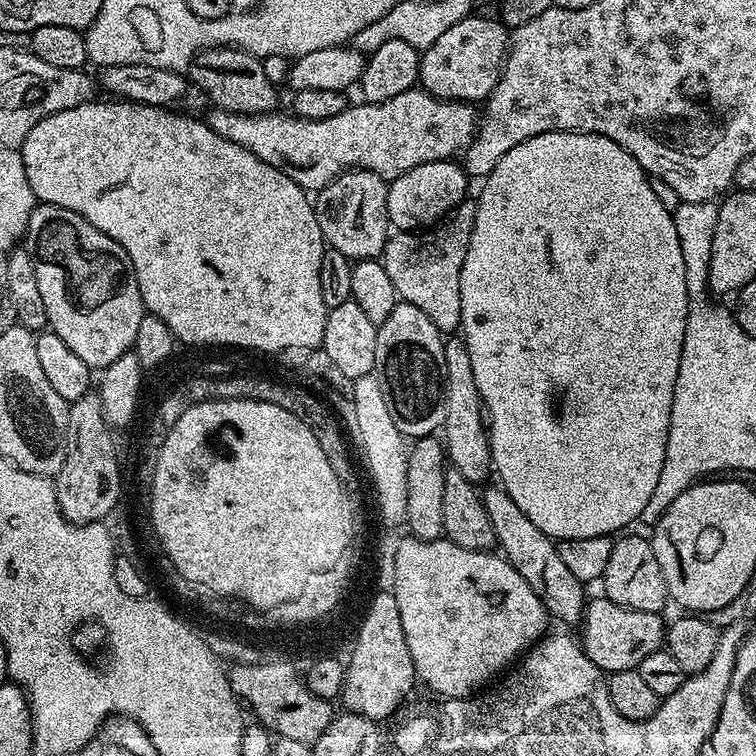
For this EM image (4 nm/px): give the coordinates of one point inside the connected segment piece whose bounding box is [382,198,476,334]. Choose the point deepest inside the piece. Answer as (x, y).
(426, 266)

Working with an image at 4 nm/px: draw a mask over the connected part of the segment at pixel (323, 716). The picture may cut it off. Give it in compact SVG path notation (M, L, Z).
M252 662L231 669L228 672L228 681L237 700L247 707L249 704L253 714L256 715L253 717L263 725L271 726L279 738L294 738L311 746L318 738L322 738L322 734L326 734L326 726L330 726L334 715L333 705L329 701L318 698L308 689L301 670L276 665L276 663L264 665Z

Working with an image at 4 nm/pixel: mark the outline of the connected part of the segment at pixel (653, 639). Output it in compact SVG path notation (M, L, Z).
M589 599L585 603L578 639L590 662L594 662L601 673L637 669L644 658L662 648L666 640L666 620L661 613L630 610L626 606L618 606L618 602L613 600L599 599Z

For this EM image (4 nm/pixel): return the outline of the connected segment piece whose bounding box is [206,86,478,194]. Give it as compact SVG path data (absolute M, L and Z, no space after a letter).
M417 86L398 94L398 98L390 98L390 102L369 104L359 102L353 106L345 106L334 118L321 120L301 120L295 114L283 116L280 110L259 112L247 116L241 112L222 112L212 110L206 116L206 122L222 138L250 150L259 160L274 166L309 194L320 192L330 182L334 182L343 172L364 168L367 172L378 174L391 182L408 170L413 170L423 163L435 160L447 160L463 153L472 141L478 127L478 112L471 103L462 100L440 100Z

